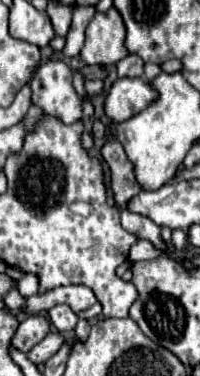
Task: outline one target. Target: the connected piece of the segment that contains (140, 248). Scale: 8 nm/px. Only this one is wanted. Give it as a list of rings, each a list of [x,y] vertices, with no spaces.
[[[137,240],[135,246],[131,246],[129,260],[131,260],[131,262],[137,262],[137,260],[151,260],[151,258],[157,258],[157,256],[165,256],[165,254],[159,252],[157,248],[153,248],[151,242],[147,242],[147,240]]]

